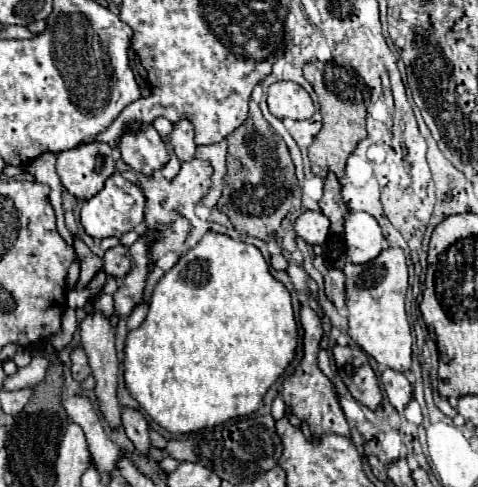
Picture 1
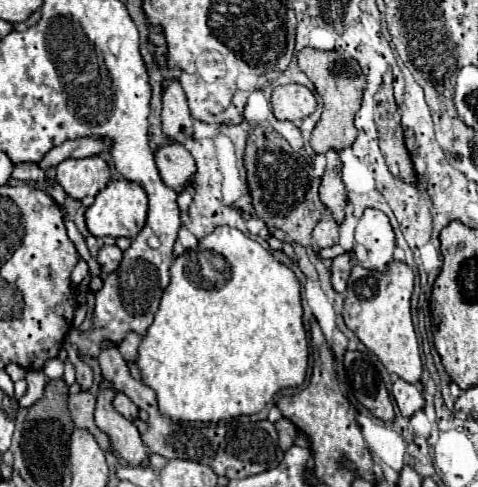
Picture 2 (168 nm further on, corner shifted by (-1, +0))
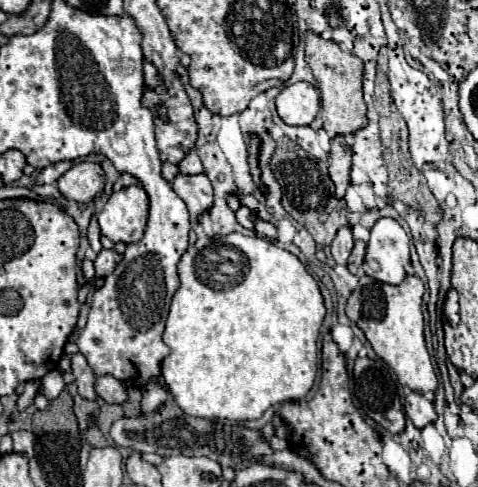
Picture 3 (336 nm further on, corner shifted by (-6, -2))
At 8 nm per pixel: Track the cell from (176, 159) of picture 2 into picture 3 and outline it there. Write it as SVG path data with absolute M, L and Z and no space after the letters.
M177 174L171 182L175 194L187 204L191 224L213 206L213 186L205 174Z

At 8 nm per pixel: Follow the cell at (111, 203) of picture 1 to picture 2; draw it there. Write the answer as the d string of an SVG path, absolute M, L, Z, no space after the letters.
M122 178L122 180L112 180L96 196L96 202L86 210L86 224L88 224L88 230L98 238L102 236L134 238L144 228L146 214L148 214L148 198L146 198L144 188L136 182Z

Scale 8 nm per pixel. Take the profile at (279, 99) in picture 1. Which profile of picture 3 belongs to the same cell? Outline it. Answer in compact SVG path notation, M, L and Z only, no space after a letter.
M307 82L289 84L277 94L275 102L281 120L291 126L309 126L321 110L319 90Z

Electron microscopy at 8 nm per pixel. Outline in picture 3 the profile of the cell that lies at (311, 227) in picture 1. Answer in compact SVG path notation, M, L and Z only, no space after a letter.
M339 228L337 230L337 236L331 242L331 256L333 256L333 260L337 264L343 264L345 266L349 254L351 254L351 248L353 248L351 230L349 228Z

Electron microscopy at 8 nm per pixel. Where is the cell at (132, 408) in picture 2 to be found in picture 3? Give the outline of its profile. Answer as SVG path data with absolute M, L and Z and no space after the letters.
M99 376L95 382L95 390L99 398L103 398L107 404L125 404L129 398L123 382L113 376Z

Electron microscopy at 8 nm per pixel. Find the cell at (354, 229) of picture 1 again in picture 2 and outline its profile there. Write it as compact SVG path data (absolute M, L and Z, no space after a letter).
M366 208L364 216L360 218L356 226L356 248L366 250L366 258L358 264L366 270L386 270L386 266L392 262L392 252L396 248L394 230L390 226L390 220L384 212Z

